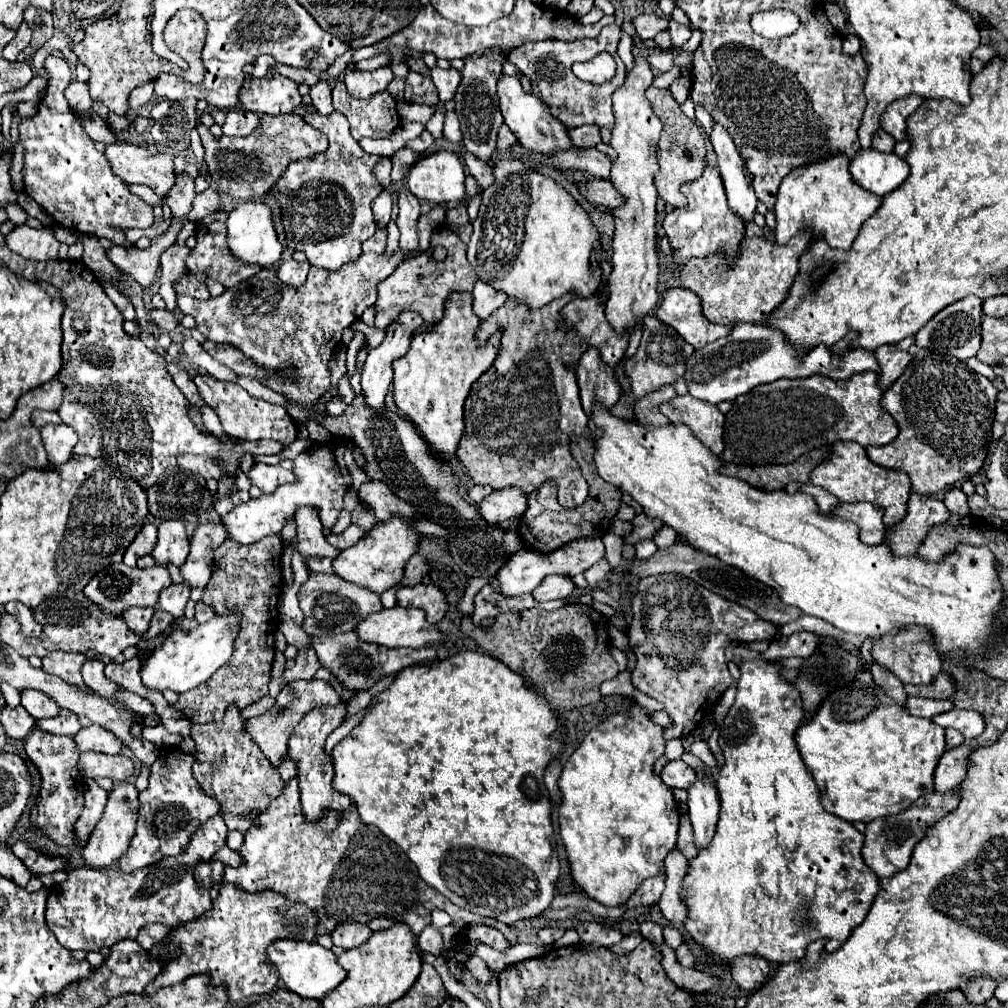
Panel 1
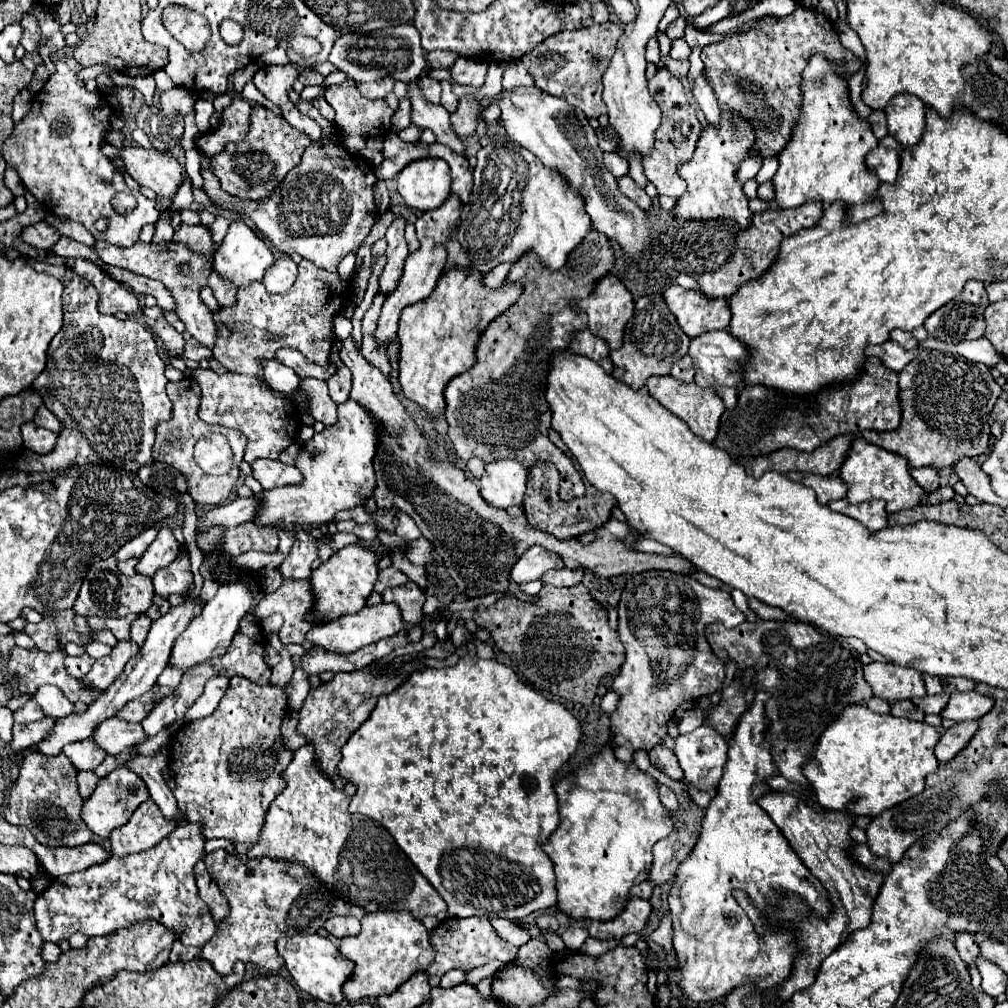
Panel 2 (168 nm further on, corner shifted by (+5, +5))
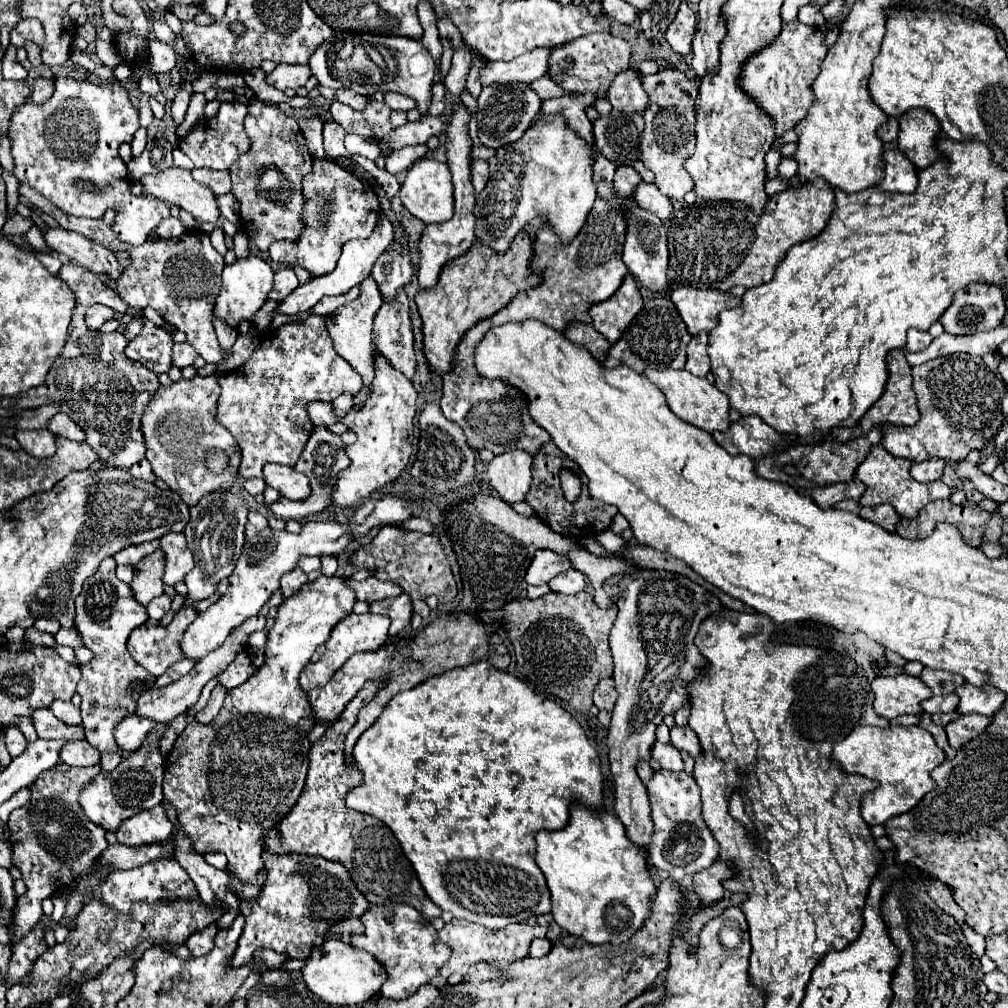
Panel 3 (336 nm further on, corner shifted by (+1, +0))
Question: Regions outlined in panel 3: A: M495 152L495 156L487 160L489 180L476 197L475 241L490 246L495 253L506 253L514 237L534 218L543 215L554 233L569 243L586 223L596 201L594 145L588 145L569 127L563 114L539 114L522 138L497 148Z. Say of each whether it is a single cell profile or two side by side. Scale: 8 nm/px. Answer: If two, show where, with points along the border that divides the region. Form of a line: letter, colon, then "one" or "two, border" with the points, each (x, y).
A: one

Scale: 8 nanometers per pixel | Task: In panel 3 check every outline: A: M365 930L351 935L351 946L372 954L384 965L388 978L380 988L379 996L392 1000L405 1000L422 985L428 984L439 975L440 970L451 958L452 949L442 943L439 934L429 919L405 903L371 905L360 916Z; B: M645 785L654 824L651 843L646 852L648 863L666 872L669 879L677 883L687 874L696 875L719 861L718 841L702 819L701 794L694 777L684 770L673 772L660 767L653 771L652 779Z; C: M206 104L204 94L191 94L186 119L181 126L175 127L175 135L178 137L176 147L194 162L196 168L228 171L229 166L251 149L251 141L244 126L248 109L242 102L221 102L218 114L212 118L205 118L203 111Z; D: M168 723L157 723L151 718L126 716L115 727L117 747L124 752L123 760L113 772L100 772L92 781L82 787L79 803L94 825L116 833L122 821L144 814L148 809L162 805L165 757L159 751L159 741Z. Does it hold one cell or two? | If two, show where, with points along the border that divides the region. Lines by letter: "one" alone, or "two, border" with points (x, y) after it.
A: one
B: one
C: two, border (203, 117), (184, 136), (178, 138)
D: two, border (157, 723), (140, 746), (125, 754)

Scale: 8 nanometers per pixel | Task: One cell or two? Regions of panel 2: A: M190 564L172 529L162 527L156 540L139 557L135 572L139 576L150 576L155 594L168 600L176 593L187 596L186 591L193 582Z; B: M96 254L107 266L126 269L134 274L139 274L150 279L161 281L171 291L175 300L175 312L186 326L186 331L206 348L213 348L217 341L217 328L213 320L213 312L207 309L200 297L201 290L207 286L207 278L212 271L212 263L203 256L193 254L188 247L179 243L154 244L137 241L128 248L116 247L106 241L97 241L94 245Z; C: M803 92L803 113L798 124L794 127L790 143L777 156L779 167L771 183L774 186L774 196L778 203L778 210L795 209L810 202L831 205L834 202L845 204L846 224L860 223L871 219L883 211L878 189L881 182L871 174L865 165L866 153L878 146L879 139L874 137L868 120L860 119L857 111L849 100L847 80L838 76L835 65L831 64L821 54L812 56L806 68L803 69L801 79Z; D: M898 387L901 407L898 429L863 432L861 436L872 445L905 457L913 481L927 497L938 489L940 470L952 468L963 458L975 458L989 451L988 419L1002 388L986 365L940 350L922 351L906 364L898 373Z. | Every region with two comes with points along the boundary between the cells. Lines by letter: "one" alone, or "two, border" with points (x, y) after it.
A: two, border (180, 549), (178, 555), (169, 564), (162, 566), (150, 577)
B: one
C: one
D: two, border (909, 468), (931, 466), (938, 471)

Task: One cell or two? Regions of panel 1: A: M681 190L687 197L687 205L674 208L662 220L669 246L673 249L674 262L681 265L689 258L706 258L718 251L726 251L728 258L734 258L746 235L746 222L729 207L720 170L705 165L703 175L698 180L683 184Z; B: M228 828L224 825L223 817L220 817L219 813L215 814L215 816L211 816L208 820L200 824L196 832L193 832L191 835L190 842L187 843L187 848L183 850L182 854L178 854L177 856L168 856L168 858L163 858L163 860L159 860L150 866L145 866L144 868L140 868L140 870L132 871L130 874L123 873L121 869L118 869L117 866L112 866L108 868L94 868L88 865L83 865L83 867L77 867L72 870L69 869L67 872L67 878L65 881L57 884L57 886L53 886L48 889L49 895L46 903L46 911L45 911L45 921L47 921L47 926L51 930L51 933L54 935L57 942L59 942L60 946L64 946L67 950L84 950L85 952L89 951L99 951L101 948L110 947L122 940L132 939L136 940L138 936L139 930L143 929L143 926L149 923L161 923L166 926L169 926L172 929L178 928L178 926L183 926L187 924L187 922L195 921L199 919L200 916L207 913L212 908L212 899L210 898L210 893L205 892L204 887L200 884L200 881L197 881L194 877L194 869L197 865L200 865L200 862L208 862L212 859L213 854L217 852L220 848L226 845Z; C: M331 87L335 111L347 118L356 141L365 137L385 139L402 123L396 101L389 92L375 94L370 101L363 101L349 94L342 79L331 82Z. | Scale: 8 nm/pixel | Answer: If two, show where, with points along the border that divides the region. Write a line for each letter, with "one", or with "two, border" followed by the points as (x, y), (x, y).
A: one
B: one
C: one

